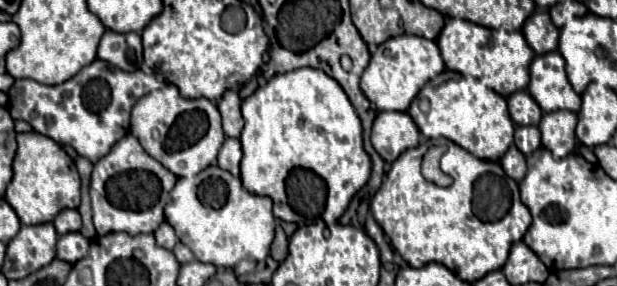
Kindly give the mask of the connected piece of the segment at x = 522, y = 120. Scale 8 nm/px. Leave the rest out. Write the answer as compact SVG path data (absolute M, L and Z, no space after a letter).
M515 92L507 98L509 104L509 116L517 126L537 126L543 112L539 108L539 104L527 94L527 92Z

